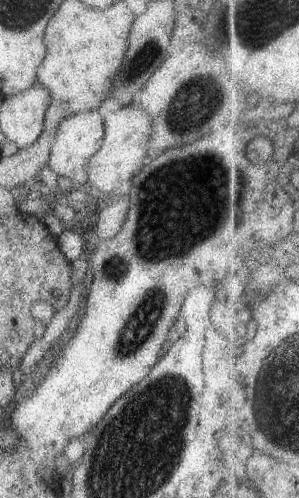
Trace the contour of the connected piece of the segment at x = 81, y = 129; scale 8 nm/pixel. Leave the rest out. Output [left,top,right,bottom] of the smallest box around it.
[47,111,104,187]

